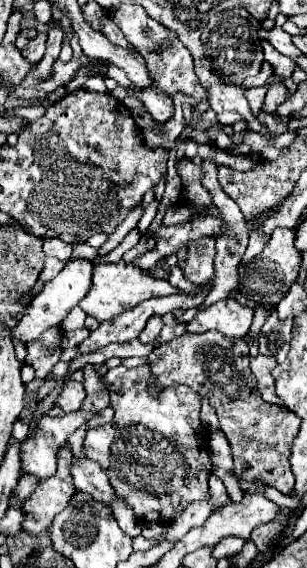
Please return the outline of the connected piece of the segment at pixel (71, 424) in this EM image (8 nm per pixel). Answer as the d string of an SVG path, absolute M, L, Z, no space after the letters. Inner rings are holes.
M75 411L61 419L45 415L39 421L37 435L29 435L23 441L23 473L47 479L57 471L57 451L67 445L67 439L97 413Z

